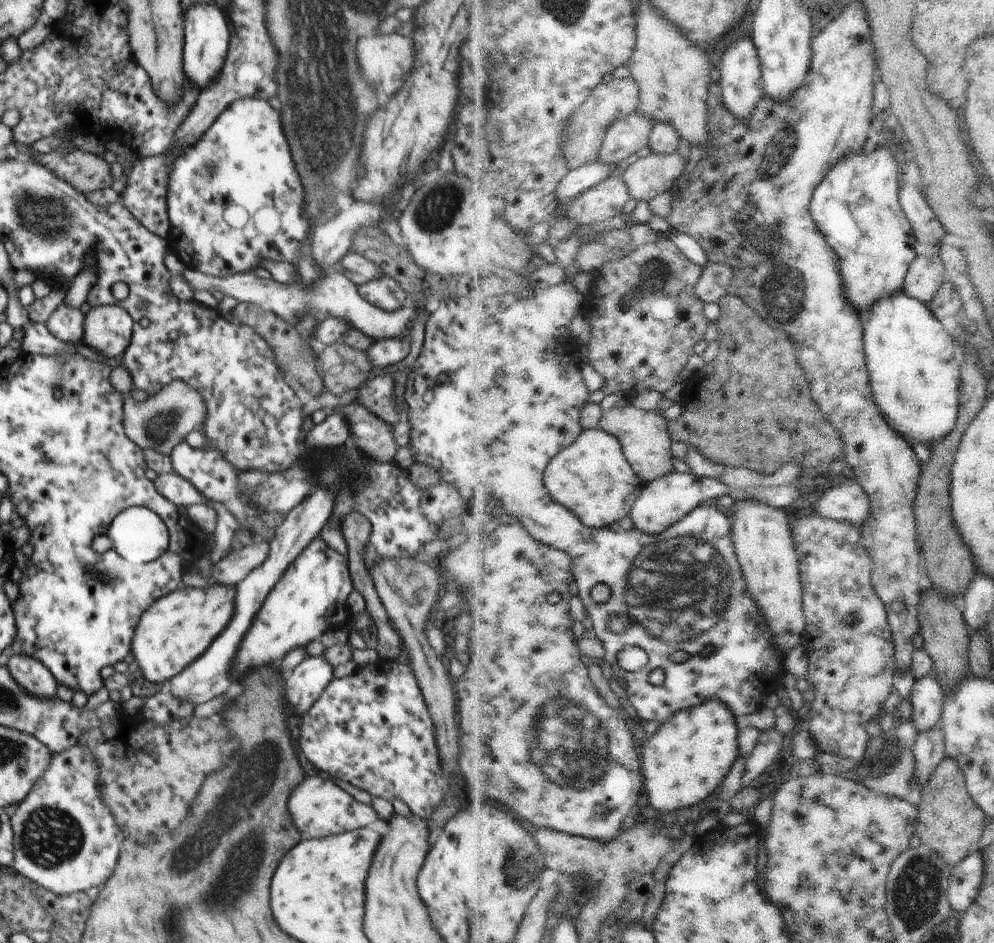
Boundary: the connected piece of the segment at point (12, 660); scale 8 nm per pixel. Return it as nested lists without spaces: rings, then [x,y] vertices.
[[[9,654],[6,665],[12,678],[22,686],[30,696],[36,696],[40,700],[44,698],[56,698],[58,684],[50,670],[36,658],[24,656],[24,654]]]

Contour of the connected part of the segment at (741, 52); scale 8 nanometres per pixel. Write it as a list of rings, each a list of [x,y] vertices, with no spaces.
[[[750,34],[748,38],[740,39],[734,42],[724,54],[721,68],[722,84],[726,104],[730,112],[738,117],[738,120],[752,118],[756,108],[762,104],[764,95],[766,95],[763,82],[763,60],[760,58],[758,46]]]

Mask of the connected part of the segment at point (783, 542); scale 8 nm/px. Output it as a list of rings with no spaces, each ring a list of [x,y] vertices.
[[[756,500],[736,503],[731,515],[734,517],[733,531],[742,570],[748,581],[748,594],[760,606],[765,622],[772,628],[777,643],[784,653],[792,652],[804,644],[804,632],[807,630],[807,616],[804,604],[803,571],[799,548],[796,546],[795,532],[790,516],[779,508],[760,504]]]

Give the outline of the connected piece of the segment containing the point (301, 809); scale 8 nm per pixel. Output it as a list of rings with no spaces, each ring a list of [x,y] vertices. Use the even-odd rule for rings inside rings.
[[[310,776],[292,792],[288,800],[290,814],[294,818],[294,824],[302,832],[301,840],[319,839],[328,835],[344,834],[357,828],[364,828],[372,824],[378,816],[372,805],[358,802],[338,784],[334,784],[328,778],[322,776]]]

